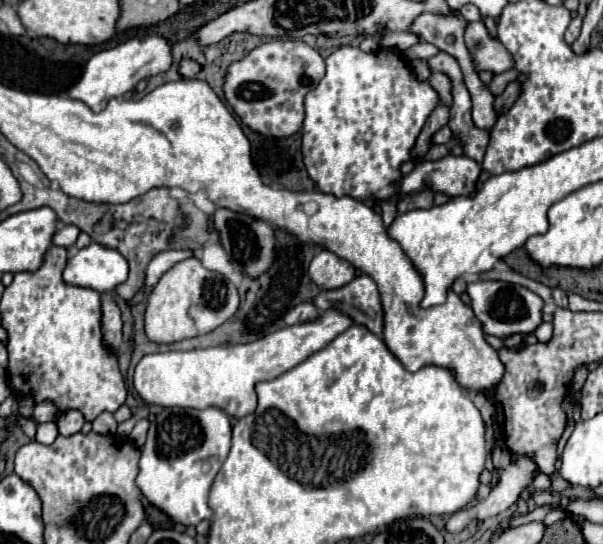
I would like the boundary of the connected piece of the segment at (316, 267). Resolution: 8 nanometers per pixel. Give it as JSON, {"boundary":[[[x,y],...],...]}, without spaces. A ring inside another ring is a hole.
{"boundary":[[[321,249],[311,261],[309,275],[321,289],[337,289],[355,277],[355,267],[335,253]]]}

